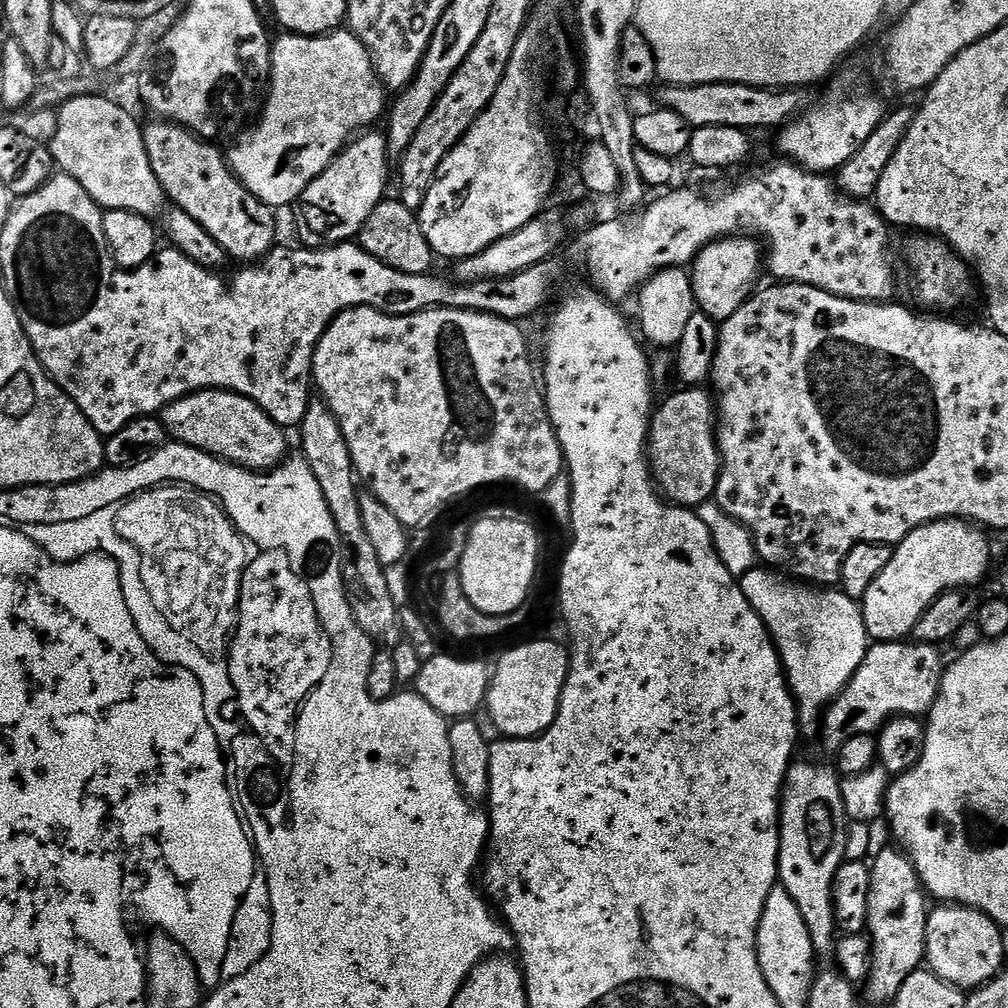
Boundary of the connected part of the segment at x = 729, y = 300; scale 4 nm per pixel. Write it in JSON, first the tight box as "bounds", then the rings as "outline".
{"bounds":[690,235,762,322],"outline":[[[741,235],[725,236],[707,244],[690,265],[697,309],[717,322],[730,318],[734,310],[738,310],[751,298],[757,287],[760,268],[762,272],[762,248],[755,239]]]}

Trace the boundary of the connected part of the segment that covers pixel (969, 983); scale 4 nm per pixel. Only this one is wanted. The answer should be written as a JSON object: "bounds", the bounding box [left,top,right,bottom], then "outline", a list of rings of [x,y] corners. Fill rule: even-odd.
{"bounds":[926,902,1005,990],"outline":[[[951,902],[933,907],[926,922],[926,964],[930,971],[947,984],[953,984],[961,990],[981,988],[996,977],[1005,967],[1004,936],[999,924],[996,924],[985,912],[968,908],[964,904]]]}

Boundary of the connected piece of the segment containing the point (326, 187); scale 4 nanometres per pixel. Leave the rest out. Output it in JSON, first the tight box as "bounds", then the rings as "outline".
{"bounds":[300,130,388,248],"outline":[[[368,130],[357,135],[300,196],[300,236],[309,248],[327,248],[359,237],[366,218],[385,199],[388,188],[387,135]]]}

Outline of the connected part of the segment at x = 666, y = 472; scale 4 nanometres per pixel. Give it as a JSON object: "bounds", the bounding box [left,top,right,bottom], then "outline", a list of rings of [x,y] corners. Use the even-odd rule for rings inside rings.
{"bounds":[648,386,720,510],"outline":[[[684,386],[681,389],[681,392],[666,397],[661,404],[659,401],[653,411],[648,459],[659,491],[671,503],[695,510],[715,497],[720,477],[718,405],[707,387]]]}

